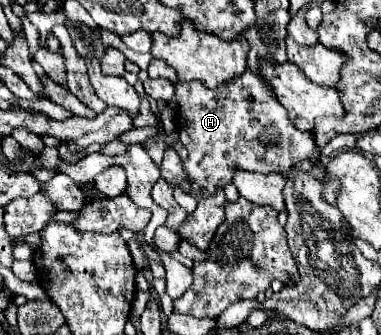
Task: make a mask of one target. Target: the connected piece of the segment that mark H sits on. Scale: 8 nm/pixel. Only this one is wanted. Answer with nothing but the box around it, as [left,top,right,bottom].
[149,59,321,201]

